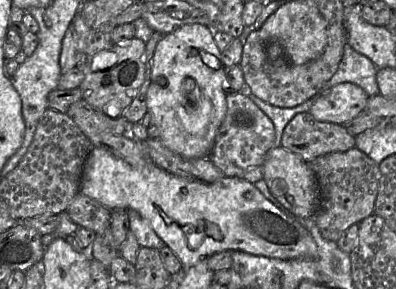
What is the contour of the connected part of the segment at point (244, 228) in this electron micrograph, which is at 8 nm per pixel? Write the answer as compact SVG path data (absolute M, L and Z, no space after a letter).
M93 147L83 165L79 192L110 210L138 211L177 255L186 272L200 260L223 251L241 251L283 260L316 255L317 246L310 232L296 218L277 208L254 184L242 178L222 177L213 183L188 180L157 165L133 166L107 150Z

